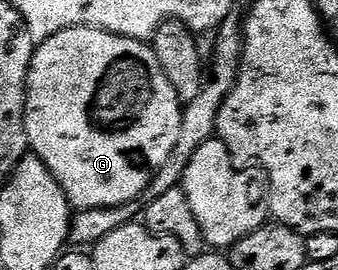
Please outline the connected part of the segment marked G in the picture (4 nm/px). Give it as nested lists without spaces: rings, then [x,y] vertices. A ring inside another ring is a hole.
[[[89,26],[61,30],[57,34],[53,34],[53,38],[38,41],[27,75],[27,113],[23,119],[27,131],[27,143],[33,155],[52,172],[53,178],[67,195],[72,209],[116,208],[122,204],[135,204],[138,196],[142,197],[146,193],[147,187],[153,182],[153,178],[159,173],[161,166],[165,166],[169,154],[173,154],[173,150],[181,138],[183,110],[184,105],[179,99],[177,90],[173,90],[169,78],[165,78],[165,70],[161,70],[161,62],[157,62],[155,49],[150,43],[134,40],[128,36],[118,36],[112,32]]]

